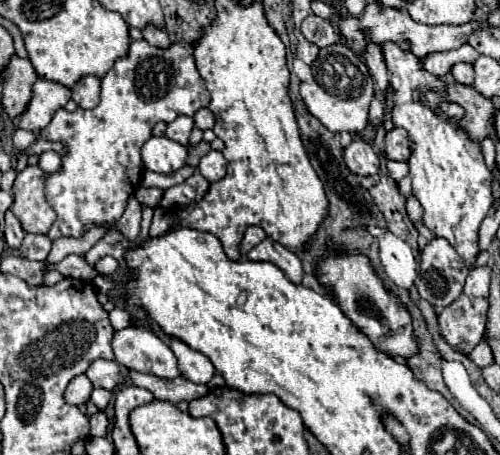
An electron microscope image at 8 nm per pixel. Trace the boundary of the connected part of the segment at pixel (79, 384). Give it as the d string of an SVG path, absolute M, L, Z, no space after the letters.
M76 375L68 387L66 387L66 393L64 393L64 399L70 403L70 405L82 405L82 403L88 403L90 399L90 393L92 393L92 383L86 375Z

